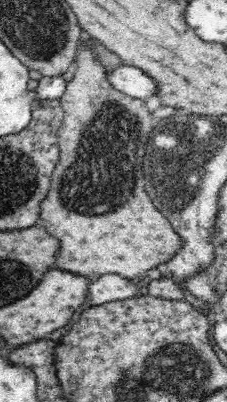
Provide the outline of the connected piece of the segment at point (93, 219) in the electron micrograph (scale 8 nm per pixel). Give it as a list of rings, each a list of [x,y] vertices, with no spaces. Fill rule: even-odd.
[[[83,32],[74,60],[76,73],[67,83],[64,94],[59,99],[64,113],[61,127],[58,129],[60,157],[53,171],[51,191],[41,205],[41,221],[49,221],[45,223],[47,231],[61,241],[61,251],[55,261],[59,269],[79,273],[85,277],[117,273],[121,277],[133,279],[175,257],[175,253],[183,247],[183,240],[175,233],[171,223],[155,209],[149,195],[145,193],[143,157],[152,128],[141,127],[141,119],[137,119],[137,115],[127,107],[127,103],[135,99],[117,92],[107,81],[105,68],[94,55],[89,40]],[[69,203],[81,203],[85,205],[85,211],[71,211],[67,207]],[[99,203],[115,203],[115,207],[111,207],[109,213],[101,215],[97,213]]]

